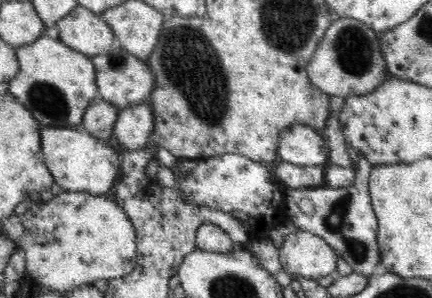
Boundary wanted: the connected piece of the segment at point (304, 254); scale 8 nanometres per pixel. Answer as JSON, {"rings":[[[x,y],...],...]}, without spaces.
{"rings":[[[298,229],[296,233],[286,235],[283,245],[278,248],[282,270],[311,281],[336,275],[338,255],[335,250],[322,237]]]}

